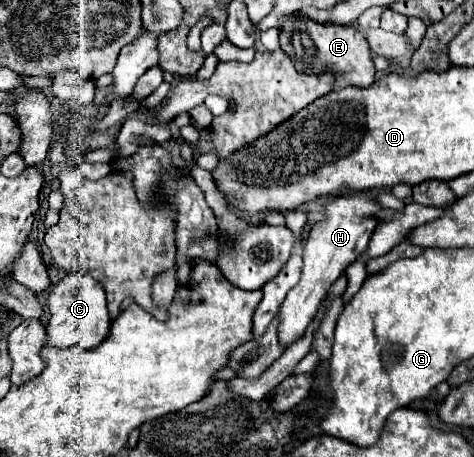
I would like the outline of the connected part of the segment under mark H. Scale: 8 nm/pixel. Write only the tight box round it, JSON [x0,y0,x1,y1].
[278,194,380,346]

